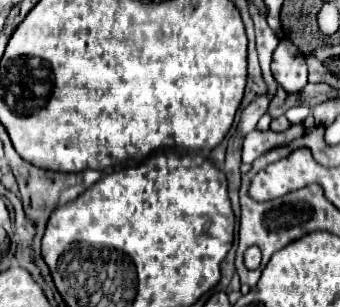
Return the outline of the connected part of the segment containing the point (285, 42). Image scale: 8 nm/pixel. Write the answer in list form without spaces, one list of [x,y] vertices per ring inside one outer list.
[[[282,39],[280,45],[274,51],[272,59],[272,73],[278,85],[288,93],[288,95],[298,95],[304,91],[308,85],[308,69],[304,65],[302,53],[292,45],[290,39]]]

